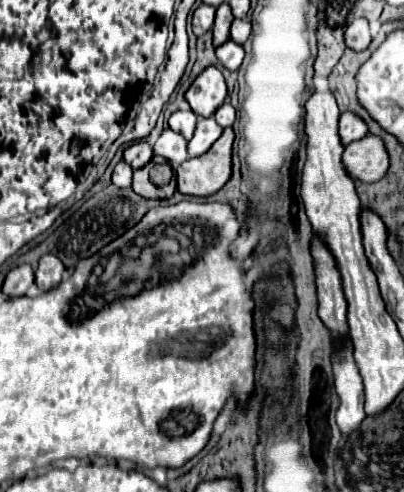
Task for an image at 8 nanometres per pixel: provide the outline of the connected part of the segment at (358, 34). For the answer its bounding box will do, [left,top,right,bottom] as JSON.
[345,19,371,51]

